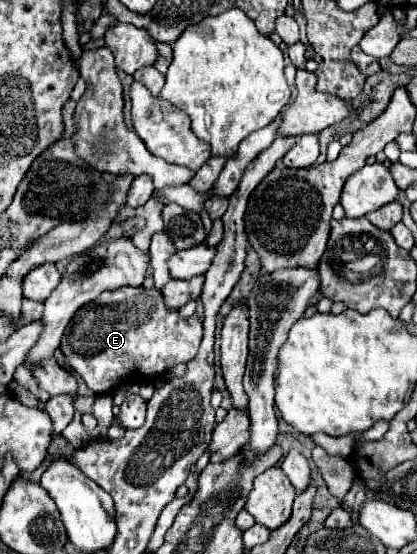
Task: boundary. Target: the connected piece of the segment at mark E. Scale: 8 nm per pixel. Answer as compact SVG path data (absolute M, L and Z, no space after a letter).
M120 287L116 291L104 291L94 301L82 305L68 327L64 329L60 349L66 357L66 363L86 381L86 385L96 393L112 391L118 385L128 383L140 383L142 375L138 367L150 367L150 382L152 378L166 372L165 368L172 368L178 363L188 363L196 357L198 347L202 341L202 321L192 315L188 319L182 319L178 313L170 313L164 307L162 293L156 289L144 289L144 287Z

